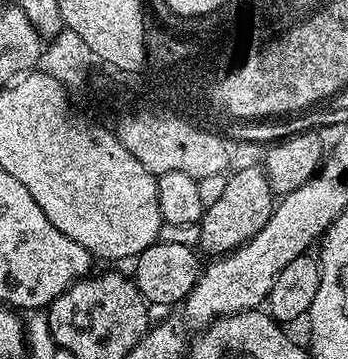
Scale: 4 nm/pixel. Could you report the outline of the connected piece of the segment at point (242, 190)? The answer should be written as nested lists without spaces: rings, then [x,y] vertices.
[[[262,167],[239,168],[233,172],[227,176],[227,185],[221,198],[205,209],[203,219],[198,223],[201,230],[199,248],[207,251],[211,258],[228,255],[254,238],[263,229],[265,222],[269,222],[277,203]]]

